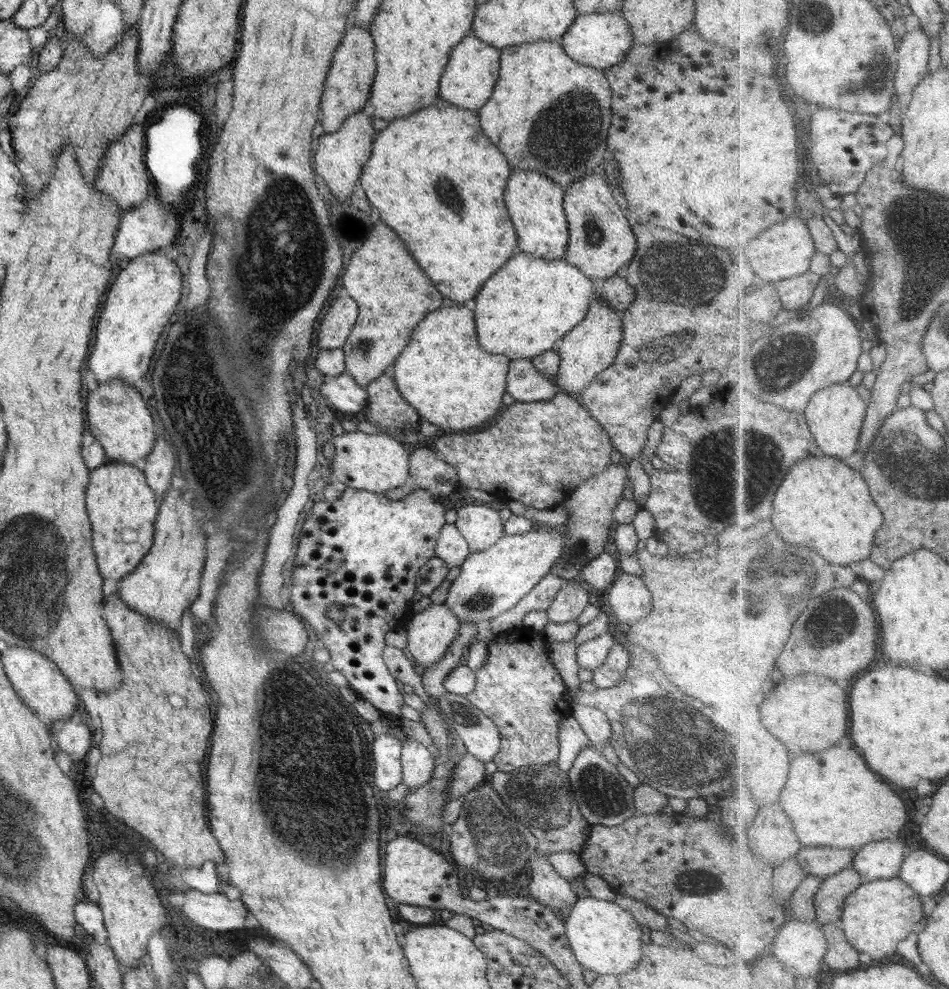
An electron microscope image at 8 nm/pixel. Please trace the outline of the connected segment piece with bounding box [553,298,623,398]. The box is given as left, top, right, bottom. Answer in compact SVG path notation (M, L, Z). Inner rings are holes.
M592 299L584 320L562 338L562 345L558 348L561 359L558 372L553 377L558 390L578 398L584 388L594 381L596 375L613 363L623 338L620 314L621 312L612 309L604 299Z

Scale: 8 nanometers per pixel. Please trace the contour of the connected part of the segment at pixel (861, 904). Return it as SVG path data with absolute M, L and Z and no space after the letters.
M902 877L866 881L849 897L841 924L846 929L848 941L872 958L896 956L901 942L908 940L916 924L924 918L922 896Z

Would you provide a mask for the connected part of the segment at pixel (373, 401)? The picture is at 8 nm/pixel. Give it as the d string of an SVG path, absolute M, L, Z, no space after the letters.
M390 370L384 372L376 380L365 387L368 391L368 404L364 406L366 420L380 425L382 430L394 439L399 440L406 448L414 448L421 435L420 415L414 407L410 407L400 395L396 381Z

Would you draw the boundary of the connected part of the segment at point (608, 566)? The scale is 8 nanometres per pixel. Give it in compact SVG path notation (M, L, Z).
M603 552L582 568L580 579L595 593L601 593L617 578L618 565L614 556Z

